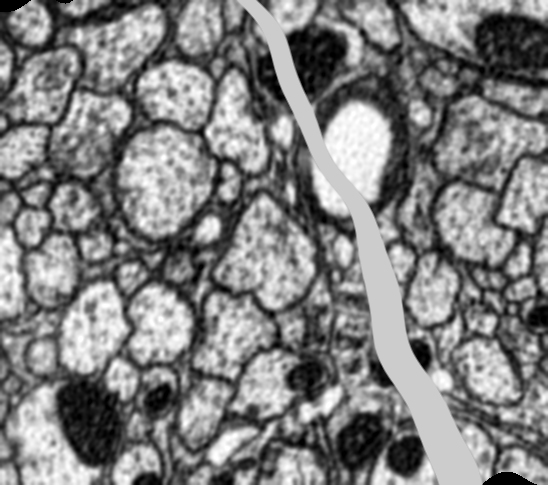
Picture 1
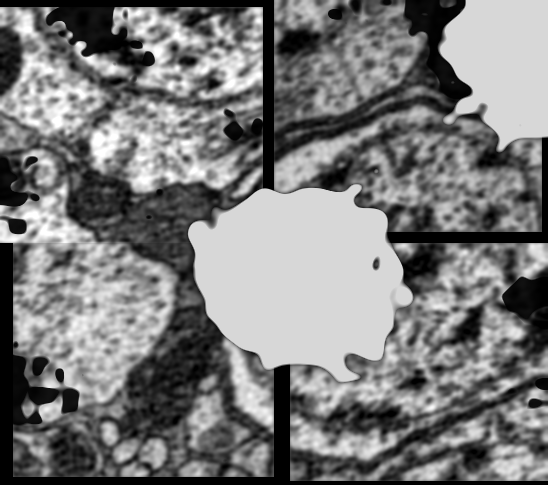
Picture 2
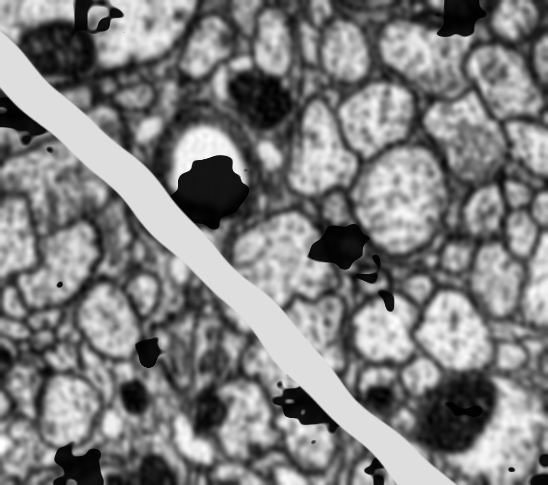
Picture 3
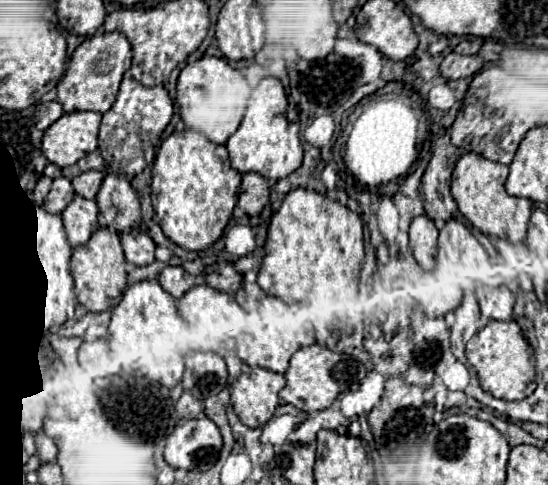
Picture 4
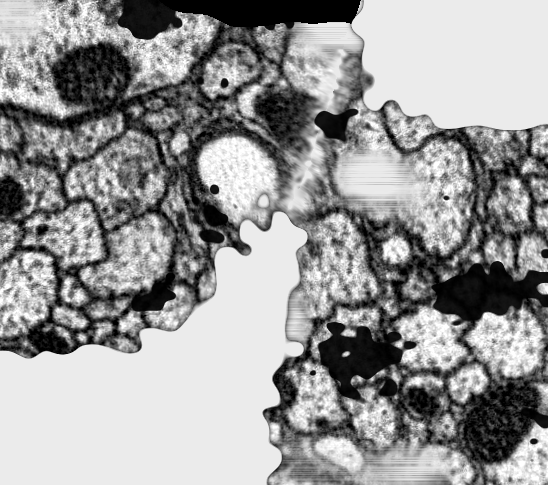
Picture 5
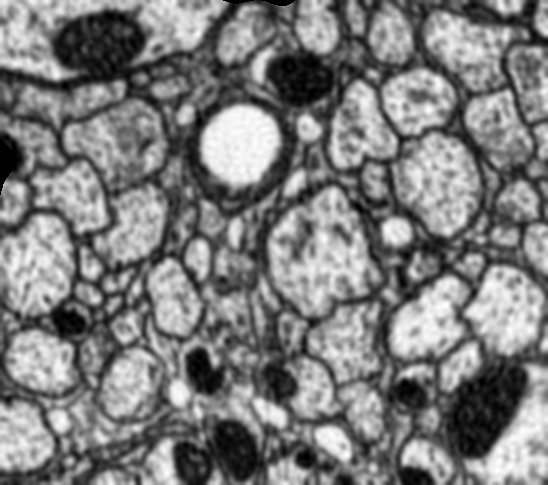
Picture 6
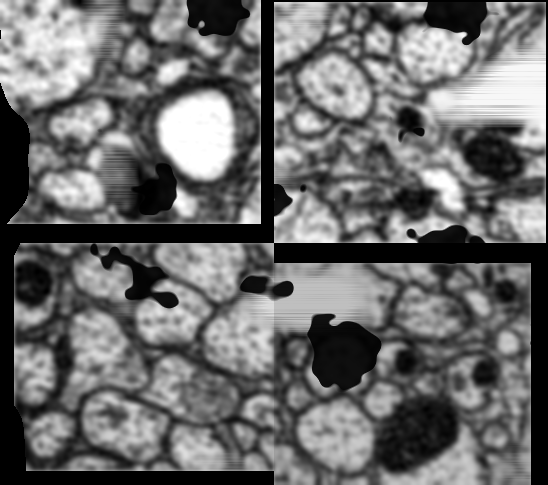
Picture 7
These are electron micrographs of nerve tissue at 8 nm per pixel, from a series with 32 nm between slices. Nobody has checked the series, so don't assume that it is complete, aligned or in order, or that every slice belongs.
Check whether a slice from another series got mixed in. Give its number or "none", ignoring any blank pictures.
2

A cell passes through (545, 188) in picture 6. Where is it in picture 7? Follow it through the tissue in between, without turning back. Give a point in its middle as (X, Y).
(247, 435)

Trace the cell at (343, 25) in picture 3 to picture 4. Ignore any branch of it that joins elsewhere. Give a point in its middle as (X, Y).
(239, 33)

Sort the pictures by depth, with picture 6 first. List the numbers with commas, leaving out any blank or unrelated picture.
6, 5, 1, 4, 3, 7

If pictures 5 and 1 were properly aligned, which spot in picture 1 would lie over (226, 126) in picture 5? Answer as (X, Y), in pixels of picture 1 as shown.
(371, 83)

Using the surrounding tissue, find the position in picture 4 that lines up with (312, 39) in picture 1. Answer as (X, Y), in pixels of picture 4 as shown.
(332, 64)

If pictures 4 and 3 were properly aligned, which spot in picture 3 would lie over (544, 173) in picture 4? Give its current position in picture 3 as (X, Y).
(1, 247)

